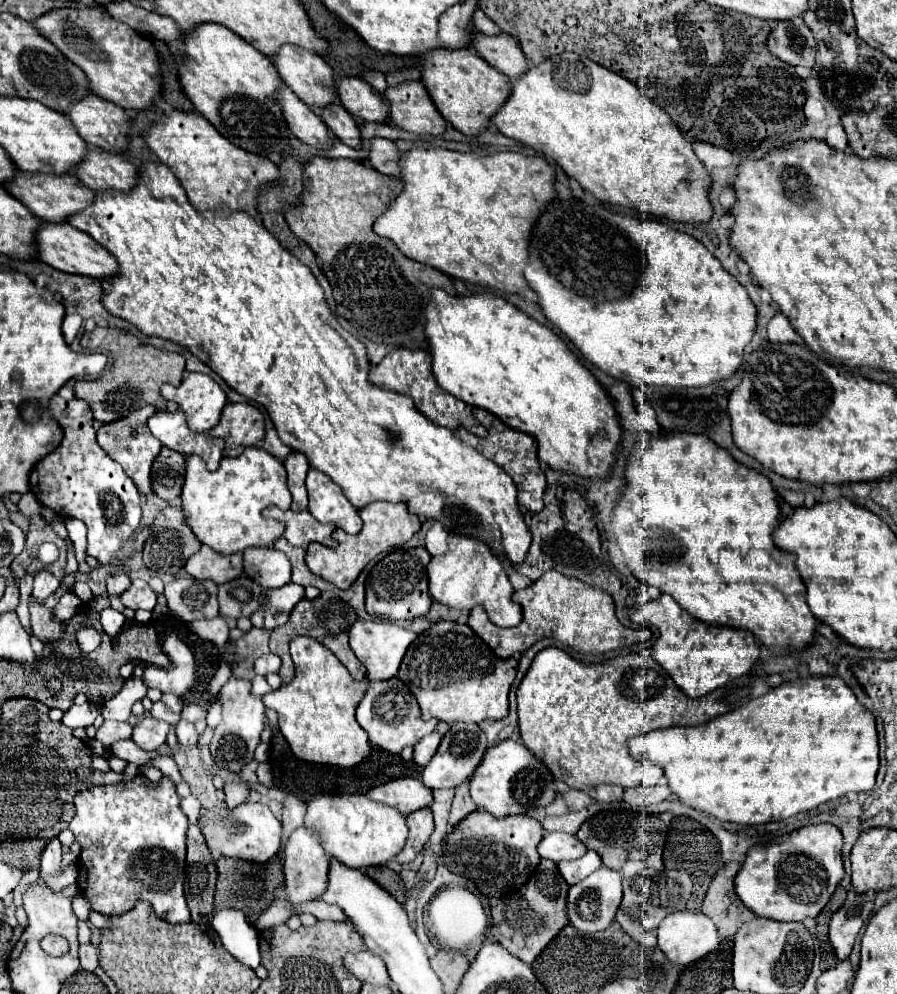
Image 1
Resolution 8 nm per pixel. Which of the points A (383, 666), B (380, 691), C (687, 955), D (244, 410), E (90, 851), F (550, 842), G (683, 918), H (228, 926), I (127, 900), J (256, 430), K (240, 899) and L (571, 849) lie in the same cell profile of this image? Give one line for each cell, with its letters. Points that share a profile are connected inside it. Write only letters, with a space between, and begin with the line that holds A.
A
B
C G
D J
E I
F L
H
K

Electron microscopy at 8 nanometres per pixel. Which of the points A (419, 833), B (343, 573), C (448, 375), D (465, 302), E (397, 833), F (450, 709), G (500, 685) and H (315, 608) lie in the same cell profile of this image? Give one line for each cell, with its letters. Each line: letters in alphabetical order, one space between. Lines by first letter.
A
B
C D
E
F G
H

